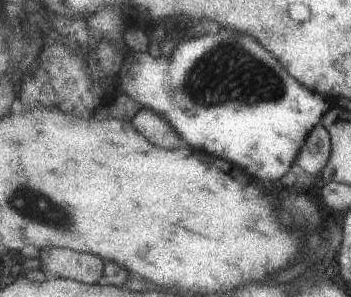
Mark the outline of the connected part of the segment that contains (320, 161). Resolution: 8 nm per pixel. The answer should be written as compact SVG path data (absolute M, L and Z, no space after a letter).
M323 124L314 127L302 147L301 155L295 163L295 168L303 169L308 174L323 172L333 155L333 140L328 129Z

